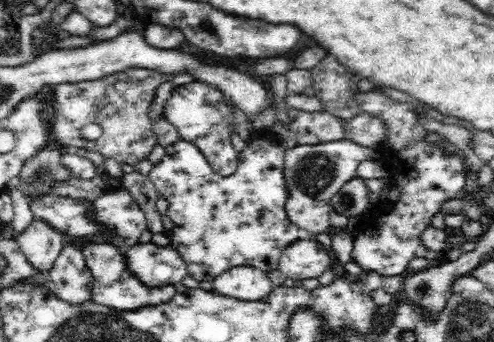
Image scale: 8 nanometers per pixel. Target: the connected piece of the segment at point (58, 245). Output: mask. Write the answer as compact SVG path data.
M33 219L17 237L17 247L37 271L47 273L51 271L55 259L61 255L65 241L65 233L59 233L41 219Z

